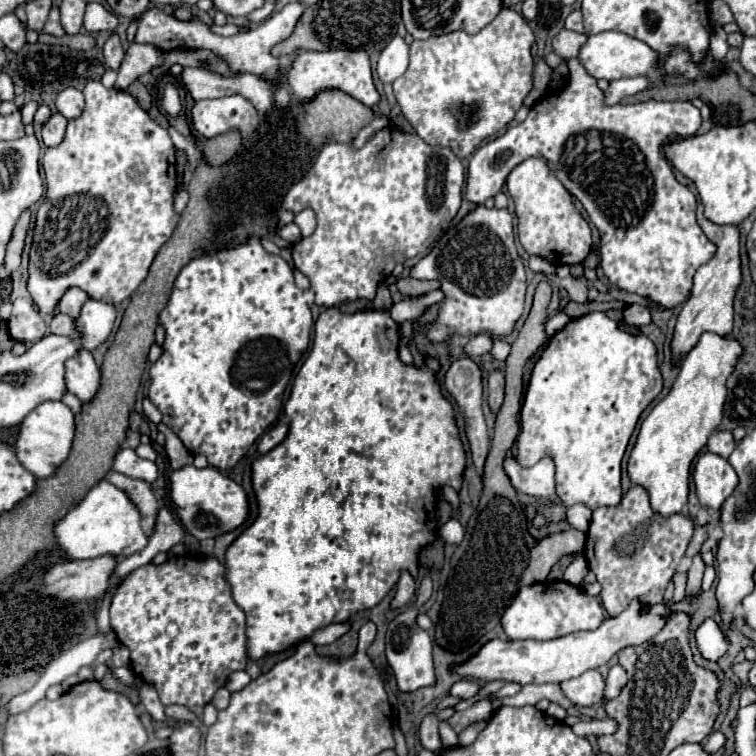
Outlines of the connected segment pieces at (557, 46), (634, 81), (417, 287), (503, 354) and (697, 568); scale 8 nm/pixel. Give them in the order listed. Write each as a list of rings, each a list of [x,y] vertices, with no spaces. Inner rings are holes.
[[[560,30],[560,34],[552,40],[552,48],[558,56],[562,56],[564,60],[576,58],[580,48],[586,44],[588,36],[586,34],[578,34],[578,32],[570,32],[570,30]]]
[[[638,76],[638,78],[620,78],[620,80],[614,80],[610,82],[610,86],[604,90],[604,104],[608,106],[614,106],[618,104],[624,96],[630,96],[630,94],[636,94],[644,88],[650,86],[650,80]]]
[[[400,278],[396,282],[398,290],[402,294],[410,294],[410,296],[416,296],[416,294],[424,294],[424,292],[430,292],[430,290],[436,290],[440,286],[438,280],[416,280],[416,278]]]
[[[498,339],[494,341],[492,350],[490,351],[490,354],[499,361],[504,361],[511,350],[511,346],[506,343],[505,341]]]
[[[696,554],[692,558],[692,566],[688,570],[688,588],[686,594],[688,596],[696,596],[700,592],[700,584],[702,584],[702,574],[704,574],[704,562],[700,558],[700,554]]]

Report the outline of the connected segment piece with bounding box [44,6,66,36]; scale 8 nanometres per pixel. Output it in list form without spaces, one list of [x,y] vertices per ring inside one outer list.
[[[52,6],[50,14],[48,14],[48,20],[46,20],[46,26],[44,26],[44,32],[52,34],[52,36],[64,36],[64,28],[60,26],[60,16],[58,16],[58,8]]]

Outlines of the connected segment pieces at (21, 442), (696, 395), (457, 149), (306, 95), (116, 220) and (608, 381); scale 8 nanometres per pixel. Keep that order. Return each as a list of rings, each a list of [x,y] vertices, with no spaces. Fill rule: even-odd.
[[[62,402],[40,404],[40,408],[30,412],[30,416],[26,416],[26,420],[20,426],[20,434],[16,440],[16,456],[20,464],[26,470],[30,470],[36,478],[40,480],[50,478],[70,456],[74,434],[76,434],[76,420],[66,404]]]
[[[704,332],[698,344],[684,356],[678,380],[668,396],[658,402],[642,422],[636,444],[630,452],[628,476],[634,484],[650,492],[650,504],[658,514],[670,516],[680,512],[688,502],[692,460],[722,422],[726,380],[734,372],[742,352],[744,348],[734,336]]]
[[[502,8],[498,16],[478,34],[468,32],[450,32],[444,36],[434,36],[428,40],[414,40],[410,44],[410,66],[394,82],[394,96],[402,108],[402,114],[412,124],[416,134],[424,138],[430,146],[448,146],[458,158],[470,156],[484,140],[506,128],[514,114],[522,108],[524,98],[534,88],[534,58],[532,46],[536,42],[534,30],[528,22],[512,8]],[[462,106],[476,106],[474,118],[470,122],[460,120]]]
[[[330,50],[330,52],[300,52],[294,58],[294,64],[288,72],[288,84],[298,102],[310,102],[318,92],[324,90],[342,90],[348,96],[360,100],[366,106],[374,106],[380,102],[380,94],[374,86],[370,58],[364,50]]]
[[[92,80],[84,88],[84,98],[86,108],[82,116],[68,122],[62,144],[58,148],[46,148],[42,158],[46,172],[46,196],[36,218],[28,290],[44,314],[54,314],[62,292],[70,286],[78,286],[90,298],[108,304],[120,304],[130,298],[130,294],[146,278],[154,256],[172,236],[178,222],[178,214],[172,208],[176,192],[176,148],[172,144],[170,172],[168,130],[156,124],[124,90],[106,88],[102,82]]]
[[[590,312],[590,314],[584,314],[580,318],[574,318],[570,320],[552,340],[550,344],[546,346],[546,350],[542,352],[540,360],[534,364],[534,370],[532,370],[532,378],[530,378],[530,384],[526,388],[526,394],[524,394],[524,404],[522,404],[522,412],[520,412],[520,434],[516,439],[516,445],[518,450],[518,464],[524,466],[524,468],[530,468],[534,466],[540,458],[552,458],[554,460],[554,466],[556,466],[556,484],[558,484],[558,496],[562,498],[562,502],[566,506],[574,506],[574,504],[584,504],[588,506],[590,510],[596,510],[598,506],[618,506],[620,500],[622,500],[622,486],[620,486],[620,478],[622,478],[622,456],[626,452],[626,446],[630,442],[630,436],[638,424],[638,418],[640,414],[644,412],[644,408],[660,394],[662,390],[662,374],[660,374],[660,368],[658,368],[658,358],[656,358],[656,346],[652,344],[652,340],[644,334],[640,336],[634,336],[634,334],[628,334],[626,330],[622,330],[612,318],[608,318],[604,312]]]

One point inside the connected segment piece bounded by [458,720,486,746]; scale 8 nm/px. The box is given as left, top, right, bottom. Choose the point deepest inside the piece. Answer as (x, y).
(469, 735)

